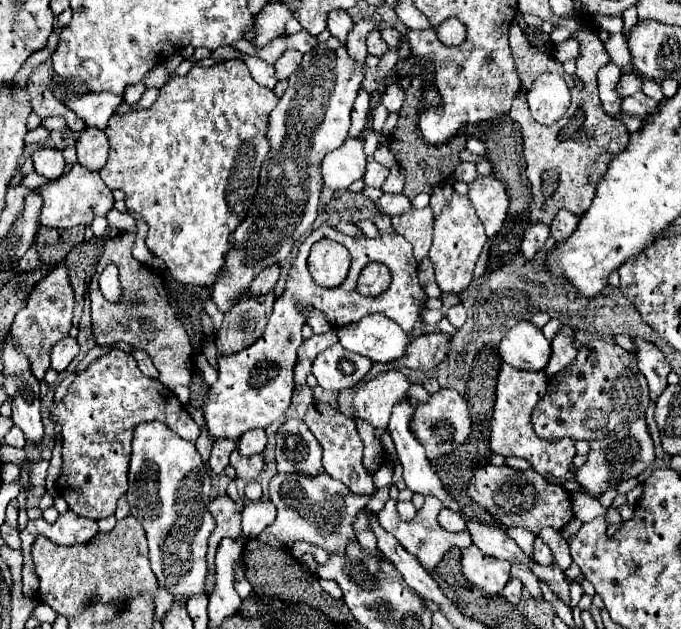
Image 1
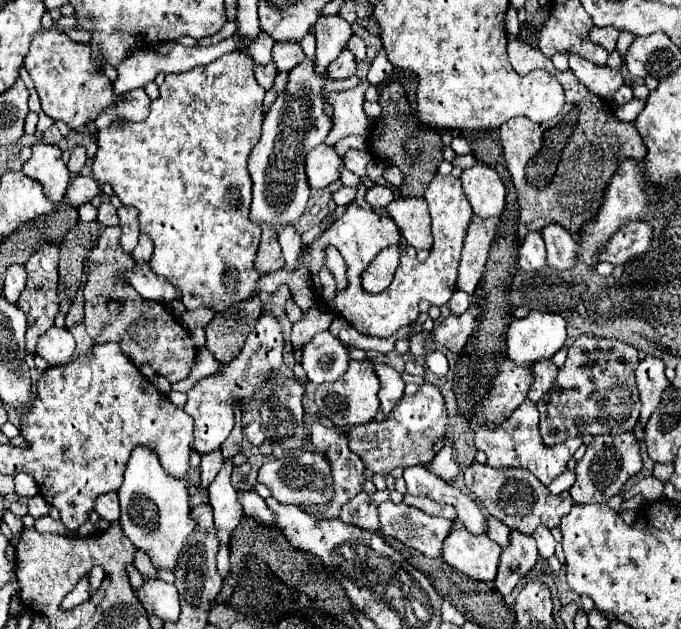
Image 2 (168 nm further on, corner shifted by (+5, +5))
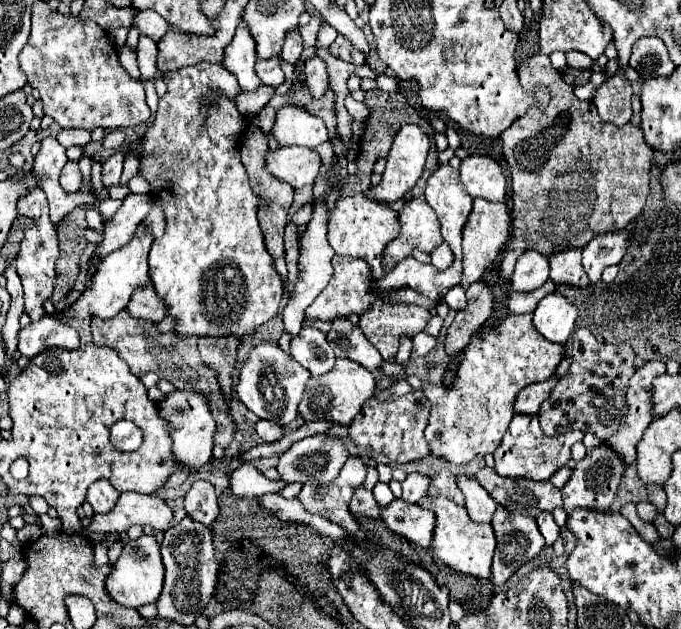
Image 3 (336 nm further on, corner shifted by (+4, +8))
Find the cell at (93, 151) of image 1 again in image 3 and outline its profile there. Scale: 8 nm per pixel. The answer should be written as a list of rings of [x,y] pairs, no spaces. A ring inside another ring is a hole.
[[[68,162],[62,170],[62,176],[60,176],[60,184],[66,192],[78,192],[80,190],[80,184],[82,184],[82,172],[78,168],[78,162]]]

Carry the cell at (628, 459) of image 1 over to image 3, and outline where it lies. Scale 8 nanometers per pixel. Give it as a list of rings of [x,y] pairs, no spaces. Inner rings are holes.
[[[602,442],[600,446],[594,446],[592,450],[588,450],[586,458],[580,460],[572,472],[572,478],[568,480],[568,484],[562,488],[562,498],[564,498],[564,510],[572,512],[574,508],[592,508],[592,510],[608,510],[616,498],[618,486],[624,480],[624,472],[626,472],[626,464],[622,460],[622,456],[612,450],[606,442]]]

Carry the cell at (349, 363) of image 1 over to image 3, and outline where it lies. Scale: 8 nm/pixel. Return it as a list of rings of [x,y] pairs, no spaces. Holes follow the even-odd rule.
[[[304,326],[296,338],[292,338],[292,358],[308,368],[314,378],[320,378],[322,374],[330,372],[334,368],[336,356],[326,340],[326,334],[322,334],[318,328]]]

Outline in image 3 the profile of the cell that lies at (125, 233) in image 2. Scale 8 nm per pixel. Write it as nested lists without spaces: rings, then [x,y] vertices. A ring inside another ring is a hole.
[[[128,194],[120,206],[120,210],[104,222],[104,240],[96,246],[92,260],[100,260],[102,256],[128,246],[128,242],[136,236],[136,228],[150,212],[152,198],[148,194]]]

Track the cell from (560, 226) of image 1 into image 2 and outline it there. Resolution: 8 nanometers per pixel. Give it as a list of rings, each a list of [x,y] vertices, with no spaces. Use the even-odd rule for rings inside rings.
[[[547,225],[541,231],[545,239],[545,249],[547,249],[547,265],[557,269],[557,271],[569,271],[577,263],[577,253],[579,253],[579,243],[577,237],[573,237],[569,231],[565,231],[559,225]]]

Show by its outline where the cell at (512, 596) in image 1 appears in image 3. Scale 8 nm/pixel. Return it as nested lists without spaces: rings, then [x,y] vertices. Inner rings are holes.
[[[498,506],[498,510],[496,510],[496,516],[492,518],[492,526],[494,526],[496,542],[498,542],[494,564],[492,564],[492,582],[496,586],[502,586],[512,574],[516,574],[516,570],[520,566],[524,566],[526,562],[536,558],[536,554],[544,548],[544,538],[542,538],[540,530],[536,526],[536,520],[532,516],[510,512],[502,506]]]

